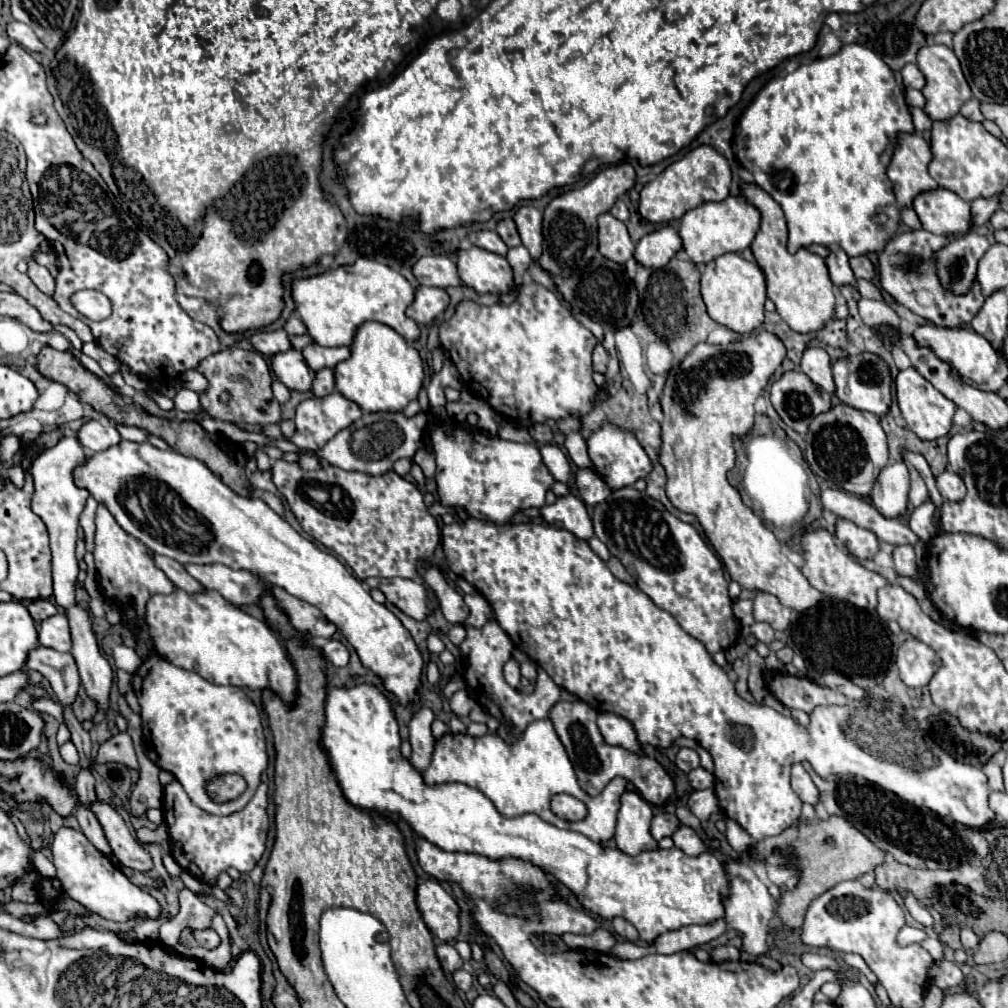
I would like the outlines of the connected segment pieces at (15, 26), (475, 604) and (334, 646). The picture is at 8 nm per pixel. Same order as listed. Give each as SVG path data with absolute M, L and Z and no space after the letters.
M19 21L9 23L7 25L7 35L9 35L9 39L17 41L21 47L29 49L31 53L33 51L35 53L43 53L45 51L45 45L37 39L37 35L33 33L33 29L29 25L25 25L25 23L19 23Z
M465 595L465 603L469 607L469 625L471 627L483 627L493 617L489 603L481 595Z
M329 639L323 647L321 647L323 657L335 665L335 667L345 667L349 663L349 651L345 649L345 645L337 639Z

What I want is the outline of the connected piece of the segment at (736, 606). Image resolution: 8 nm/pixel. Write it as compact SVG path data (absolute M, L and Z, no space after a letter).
M737 599L733 603L733 613L735 617L741 621L741 625L753 625L755 617L753 617L753 603L751 601L741 601Z

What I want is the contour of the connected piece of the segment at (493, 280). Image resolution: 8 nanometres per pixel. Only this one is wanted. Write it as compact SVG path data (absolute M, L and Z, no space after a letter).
M473 247L469 251L457 251L457 269L459 269L459 277L461 281L475 289L477 293L493 293L493 295L505 295L511 293L515 289L515 281L513 281L513 269L507 263L505 257L495 255L491 251Z

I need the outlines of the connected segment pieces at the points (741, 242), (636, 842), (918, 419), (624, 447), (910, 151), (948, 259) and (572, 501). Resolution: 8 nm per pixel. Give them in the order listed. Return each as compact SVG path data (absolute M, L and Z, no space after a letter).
M729 195L723 201L707 201L687 211L681 219L679 235L683 239L683 247L689 253L689 257L697 265L705 265L723 253L731 253L731 251L741 253L745 247L749 247L759 231L759 221L761 221L761 213L743 195L737 197Z
M627 789L621 797L621 809L617 815L615 841L617 847L627 855L639 855L645 849L655 849L657 841L649 833L653 809L637 793Z
M905 369L905 371L899 371L897 375L897 401L899 401L899 407L901 407L901 413L903 413L903 419L907 423L907 427L923 441L933 441L933 439L939 439L943 435L949 433L951 429L951 421L953 421L953 413L957 409L957 405L947 399L943 393L939 393L917 369Z
M605 423L601 429L593 431L591 437L587 439L587 447L589 447L589 457L591 457L593 465L597 467L597 471L601 475L605 475L605 483L611 489L629 487L637 479L647 477L649 471L653 469L651 459L647 457L645 449L639 445L635 433L631 429L621 429L621 427L613 425L613 423Z
M915 133L899 135L887 177L893 183L893 191L901 207L913 207L913 199L919 193L937 189L937 183L927 173L929 161L931 149L923 137Z
M971 231L963 239L951 239L949 245L935 251L935 271L943 289L955 295L967 293L975 281L977 263L987 249L989 241Z
M571 493L557 497L553 505L543 505L539 511L541 511L541 517L553 527L567 529L585 541L589 541L593 537L591 519L587 515L585 503Z

